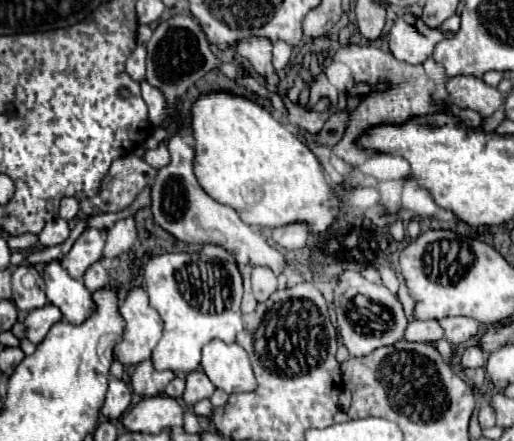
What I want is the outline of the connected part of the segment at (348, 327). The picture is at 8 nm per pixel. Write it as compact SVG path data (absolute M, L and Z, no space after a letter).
M344 271L338 279L334 293L340 337L352 357L364 357L378 347L392 345L402 339L408 321L402 303L384 285L374 285L356 271Z

